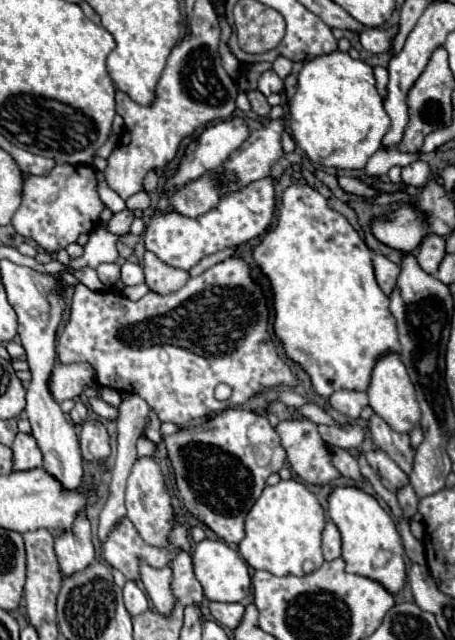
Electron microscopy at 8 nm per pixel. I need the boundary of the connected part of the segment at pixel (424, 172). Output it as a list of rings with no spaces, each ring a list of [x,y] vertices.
[[[421,159],[401,169],[403,183],[407,183],[407,185],[417,185],[417,187],[421,187],[423,183],[429,181],[429,175],[431,175],[431,167],[429,167],[425,161],[421,161]]]

